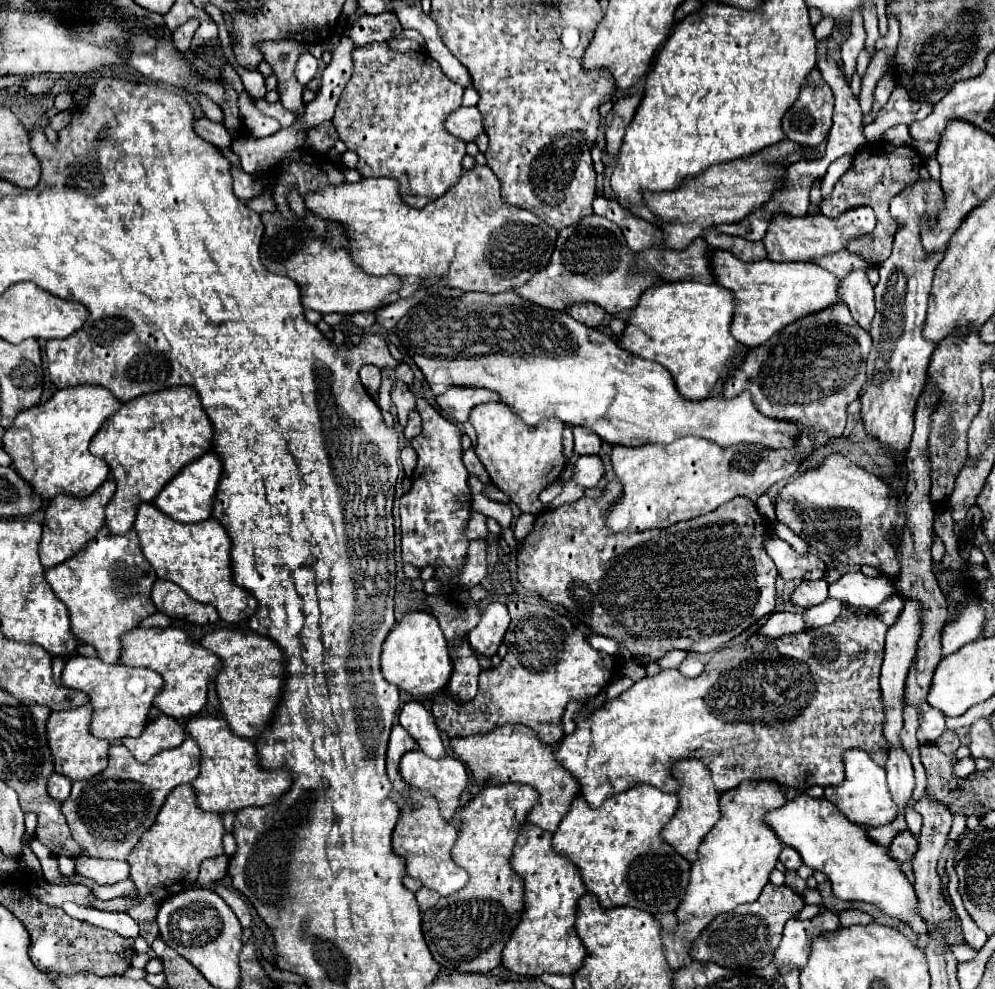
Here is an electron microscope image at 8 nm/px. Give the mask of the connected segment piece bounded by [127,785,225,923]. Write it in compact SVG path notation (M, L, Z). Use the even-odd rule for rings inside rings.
M179 785L173 789L173 793L169 793L165 799L155 823L141 835L137 849L133 849L133 853L127 857L131 867L129 879L135 883L135 905L127 909L127 915L131 915L137 923L155 921L159 907L167 897L181 893L187 885L197 881L201 861L223 853L223 835L225 829L219 813L201 811L195 803L195 791L191 785Z

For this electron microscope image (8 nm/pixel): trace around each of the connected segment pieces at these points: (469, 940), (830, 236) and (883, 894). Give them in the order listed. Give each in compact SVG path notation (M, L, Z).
M503 783L503 785L485 787L467 805L459 809L457 819L461 821L461 829L459 829L459 839L451 849L451 857L459 867L463 867L469 873L469 881L457 893L449 897L441 897L433 909L423 913L421 919L423 935L429 945L429 951L441 967L463 973L489 973L501 963L501 951L523 913L523 879L511 871L509 859L517 839L517 831L525 823L525 815L529 813L529 809L533 809L535 803L537 803L537 791L531 789L529 785Z
M869 207L849 209L835 219L829 219L825 215L791 217L785 213L777 213L769 223L769 229L763 237L763 245L771 261L809 261L813 257L823 257L835 251L843 251L847 241L869 233L869 227L875 227L875 213Z
M805 793L789 797L779 809L765 815L765 825L769 825L783 845L793 847L805 865L821 871L833 883L833 893L845 901L865 901L877 905L883 913L897 917L911 925L919 935L927 933L927 925L919 915L919 901L913 885L899 871L899 863L887 855L887 847L873 843L865 835L865 827L859 827L845 819L839 809L825 797L815 799Z

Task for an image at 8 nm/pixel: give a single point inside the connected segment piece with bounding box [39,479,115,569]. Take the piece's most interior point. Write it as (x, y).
(70, 523)

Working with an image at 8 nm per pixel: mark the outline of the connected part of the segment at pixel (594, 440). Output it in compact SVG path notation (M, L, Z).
M573 427L573 439L575 439L575 453L577 455L597 455L601 449L601 439L597 433L581 427Z

